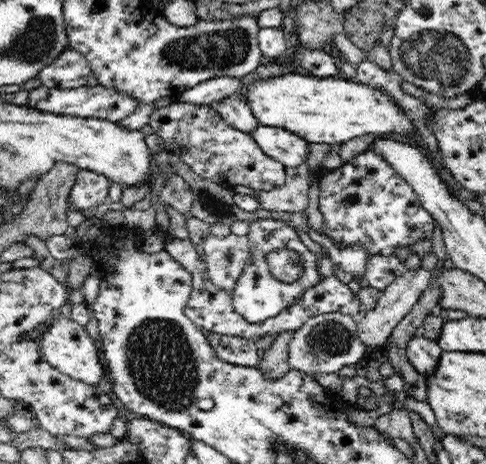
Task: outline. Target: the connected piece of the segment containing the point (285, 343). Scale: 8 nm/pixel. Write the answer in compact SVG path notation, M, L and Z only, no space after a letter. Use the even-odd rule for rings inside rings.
M292 332L281 333L275 337L270 348L265 350L257 366L266 375L266 379L282 378L291 369L288 363L290 340Z

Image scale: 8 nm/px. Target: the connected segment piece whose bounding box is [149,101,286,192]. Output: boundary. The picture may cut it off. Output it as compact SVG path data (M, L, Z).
M173 102L167 106L155 109L150 116L149 124L153 133L162 138L166 150L177 154L180 161L185 162L198 177L220 186L244 186L255 191L269 192L274 188L284 186L286 183L286 168L276 160L264 154L260 146L250 134L230 126L220 115L215 106L196 105L190 103Z

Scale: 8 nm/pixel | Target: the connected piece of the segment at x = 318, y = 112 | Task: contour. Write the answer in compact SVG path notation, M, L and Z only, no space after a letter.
M286 73L265 76L254 81L248 90L247 103L259 124L279 126L302 136L308 143L340 145L357 136L373 134L408 135L417 139L411 117L395 103L394 97L374 85L339 77L320 78L312 75Z

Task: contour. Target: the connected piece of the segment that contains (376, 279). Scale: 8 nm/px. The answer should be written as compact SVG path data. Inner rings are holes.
M375 254L369 257L365 266L365 279L371 288L384 291L396 278L406 272L404 261L396 256Z

